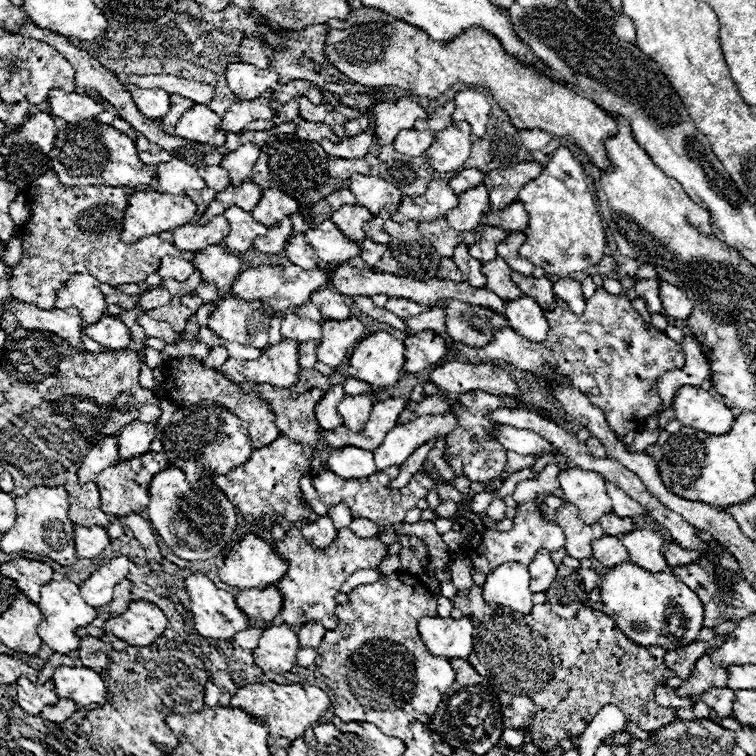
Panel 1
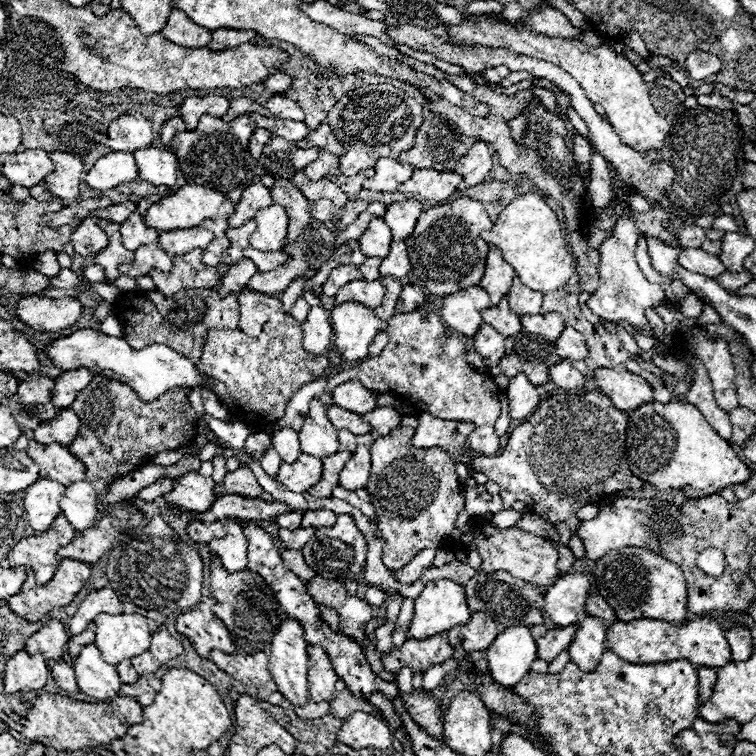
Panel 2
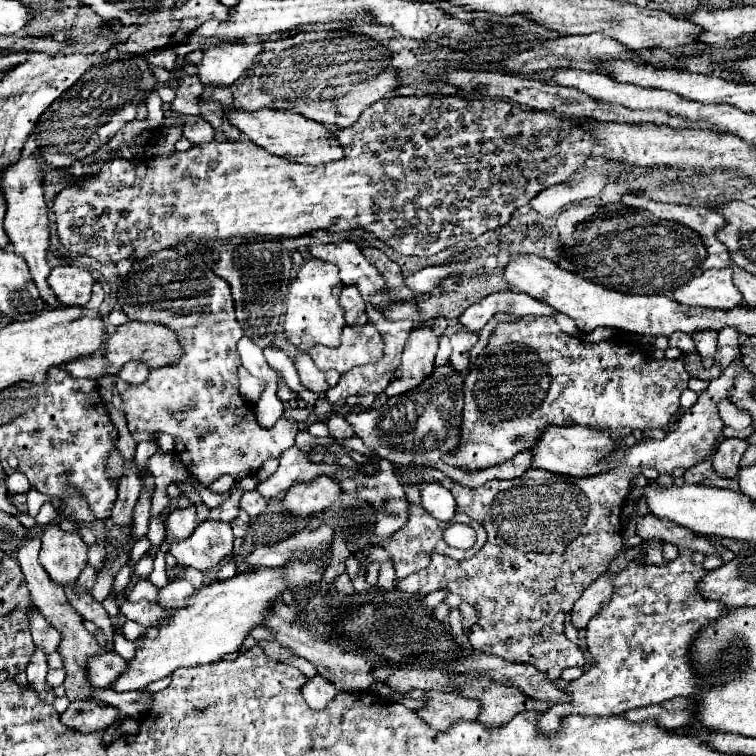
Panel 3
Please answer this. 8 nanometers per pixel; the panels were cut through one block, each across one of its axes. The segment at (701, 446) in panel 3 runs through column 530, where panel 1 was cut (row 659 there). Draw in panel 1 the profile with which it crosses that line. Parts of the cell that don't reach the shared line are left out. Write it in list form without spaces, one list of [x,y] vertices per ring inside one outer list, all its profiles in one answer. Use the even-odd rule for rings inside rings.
[[[472,586],[468,592],[458,592],[458,596],[452,600],[452,618],[462,616],[468,616],[476,630],[474,648],[468,662],[480,676],[492,682],[492,688],[502,690],[498,700],[506,728],[522,728],[528,724],[532,730],[532,742],[542,750],[556,748],[560,740],[568,740],[570,736],[580,736],[598,710],[606,704],[618,706],[626,720],[638,724],[646,732],[654,732],[676,718],[676,710],[666,710],[654,702],[654,688],[674,676],[674,672],[664,664],[666,650],[660,646],[638,646],[604,612],[582,606],[574,620],[566,620],[556,616],[550,604],[544,602],[536,604],[532,612],[524,616],[508,608],[488,606],[482,598],[482,588]]]

